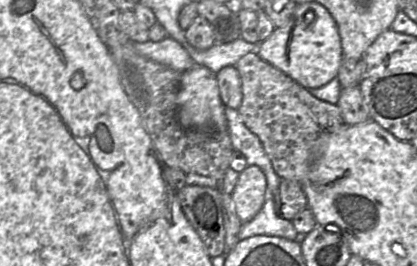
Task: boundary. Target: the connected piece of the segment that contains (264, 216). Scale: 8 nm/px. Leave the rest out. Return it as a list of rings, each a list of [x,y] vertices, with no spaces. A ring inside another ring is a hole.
[[[268,191],[261,210],[252,220],[243,223],[239,231],[240,240],[255,235],[277,236],[288,240],[296,240],[298,235],[292,222],[276,213],[274,199],[268,198]]]

